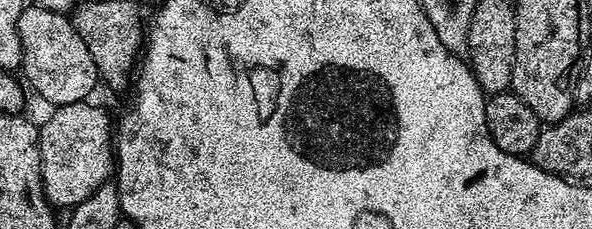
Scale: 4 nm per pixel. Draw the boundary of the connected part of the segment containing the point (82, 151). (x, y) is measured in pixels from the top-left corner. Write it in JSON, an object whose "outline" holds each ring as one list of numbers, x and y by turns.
{"outline":[[81,100,75,104,59,104,46,121,41,121,38,134,40,146,40,170,42,171,42,185,46,191,46,199,55,209,73,210,88,194,92,194,101,184,107,183,115,171,116,148,112,143,112,120,102,108]]}

